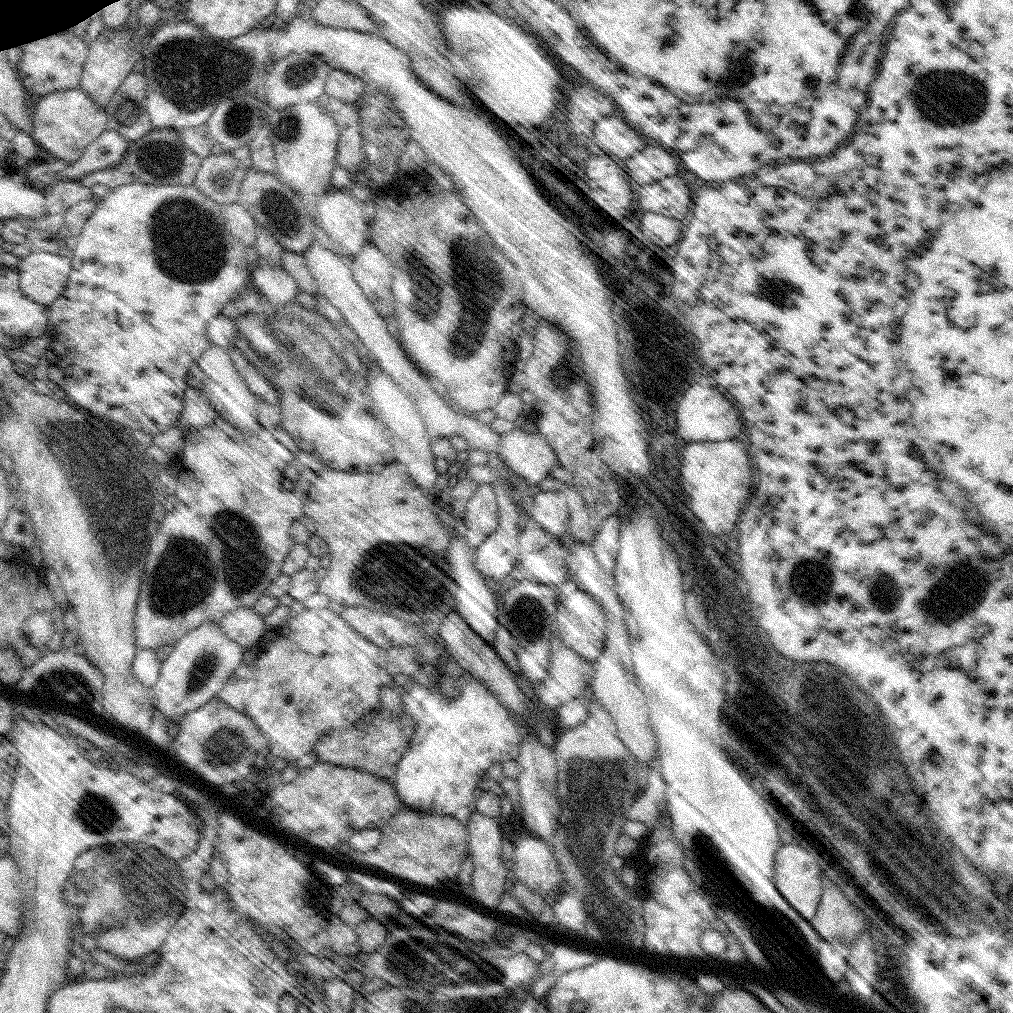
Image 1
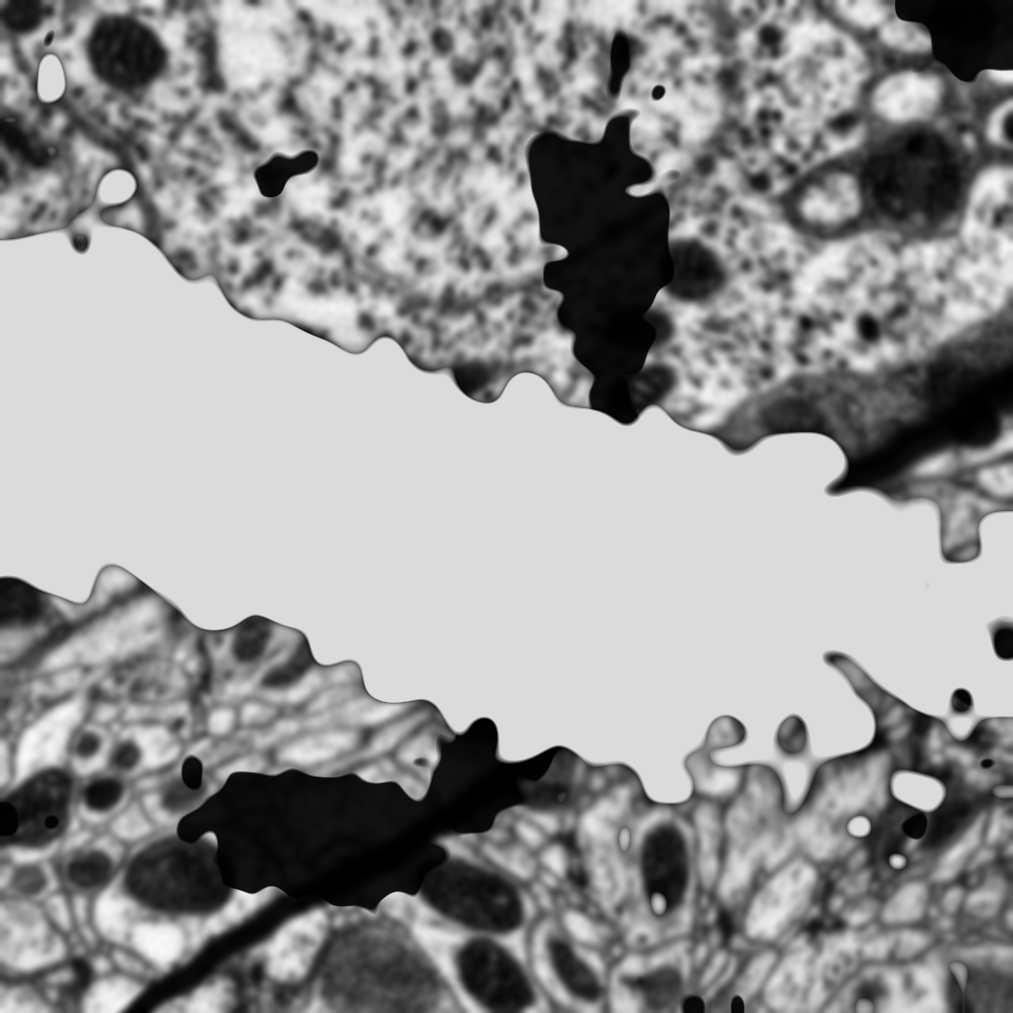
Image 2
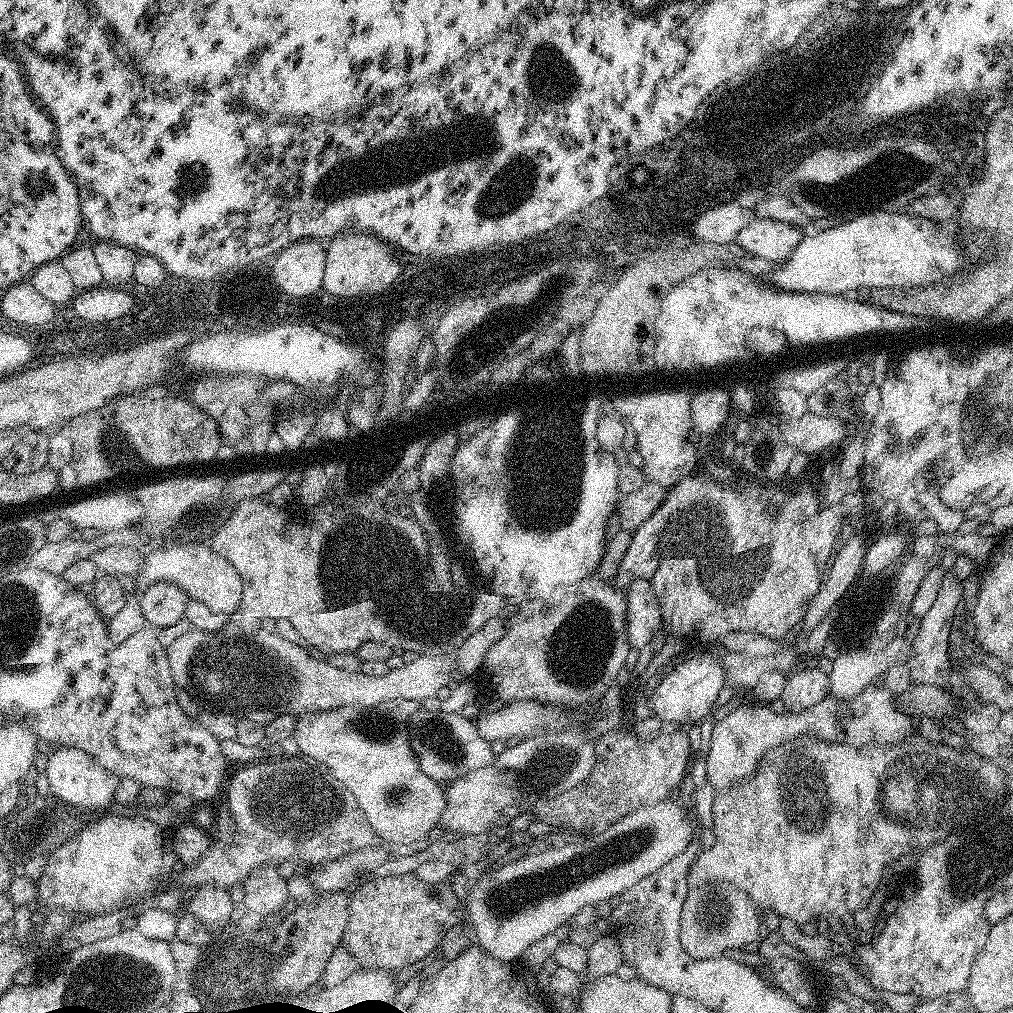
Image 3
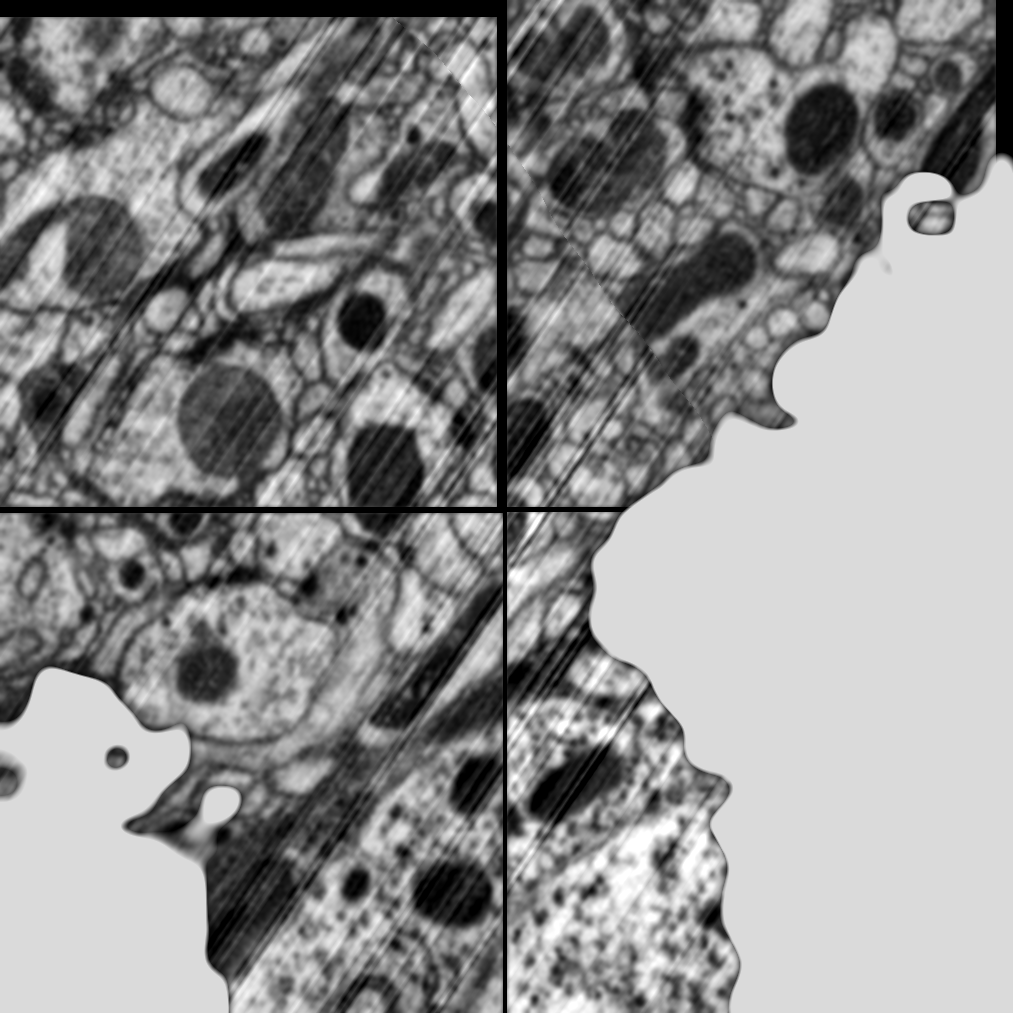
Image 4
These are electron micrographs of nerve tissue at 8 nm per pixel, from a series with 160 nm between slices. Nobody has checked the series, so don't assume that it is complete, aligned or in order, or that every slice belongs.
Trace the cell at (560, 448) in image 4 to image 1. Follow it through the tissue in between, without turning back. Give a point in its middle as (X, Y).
(496, 554)

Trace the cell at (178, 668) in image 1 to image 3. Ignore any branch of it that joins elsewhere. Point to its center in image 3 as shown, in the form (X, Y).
(444, 741)

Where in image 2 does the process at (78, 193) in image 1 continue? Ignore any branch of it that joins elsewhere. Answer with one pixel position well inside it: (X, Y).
(82, 903)

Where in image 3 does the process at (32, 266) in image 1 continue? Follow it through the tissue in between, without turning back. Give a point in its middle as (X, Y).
(71, 775)

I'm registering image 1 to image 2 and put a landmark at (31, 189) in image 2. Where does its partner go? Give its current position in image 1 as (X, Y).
(805, 42)

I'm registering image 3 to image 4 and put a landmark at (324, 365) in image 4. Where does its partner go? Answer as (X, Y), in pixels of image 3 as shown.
(637, 590)

